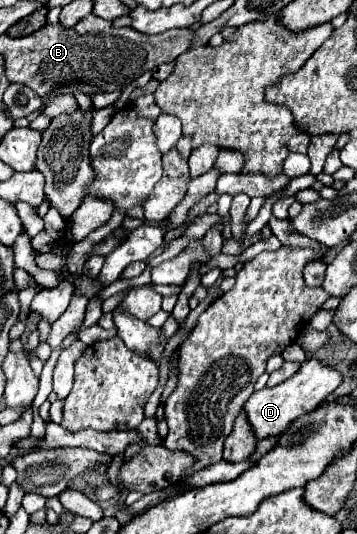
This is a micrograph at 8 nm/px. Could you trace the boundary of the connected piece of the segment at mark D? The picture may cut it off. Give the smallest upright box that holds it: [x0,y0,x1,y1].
[243,360,341,440]

